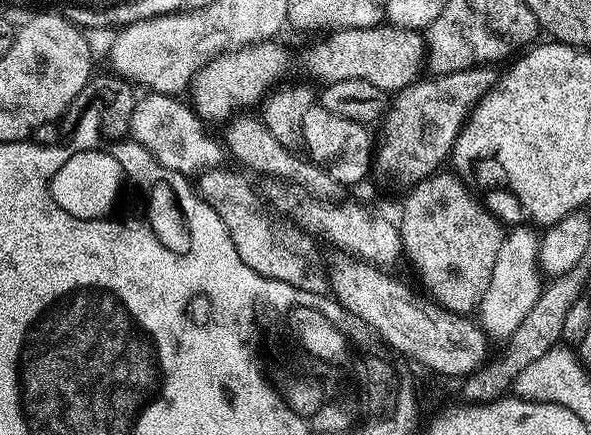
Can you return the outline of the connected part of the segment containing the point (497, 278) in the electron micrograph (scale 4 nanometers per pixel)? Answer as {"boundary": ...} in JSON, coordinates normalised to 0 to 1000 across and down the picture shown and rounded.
{"boundary":[[[876,515],[868,522],[870,529],[854,540],[846,561],[846,579],[839,586],[839,607],[832,614],[832,644],[826,644],[826,662],[812,690],[805,715],[805,738],[831,779],[848,777],[858,782],[880,752],[887,731],[898,715],[900,703],[907,699],[909,685],[920,664],[920,632],[910,609],[910,559],[912,540],[895,517]]]}

